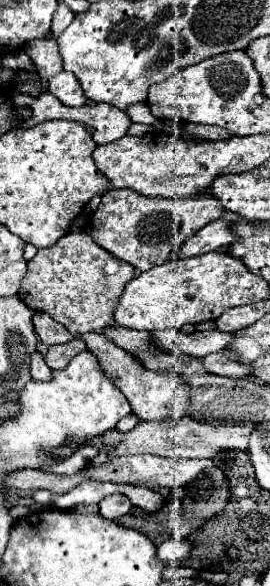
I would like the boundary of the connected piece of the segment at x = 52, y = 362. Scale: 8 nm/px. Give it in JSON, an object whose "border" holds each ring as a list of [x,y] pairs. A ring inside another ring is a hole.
{"border":[[[54,345],[54,347],[48,347],[48,351],[44,355],[44,361],[50,369],[64,369],[70,363],[72,357],[74,355],[60,355],[60,345]]]}

